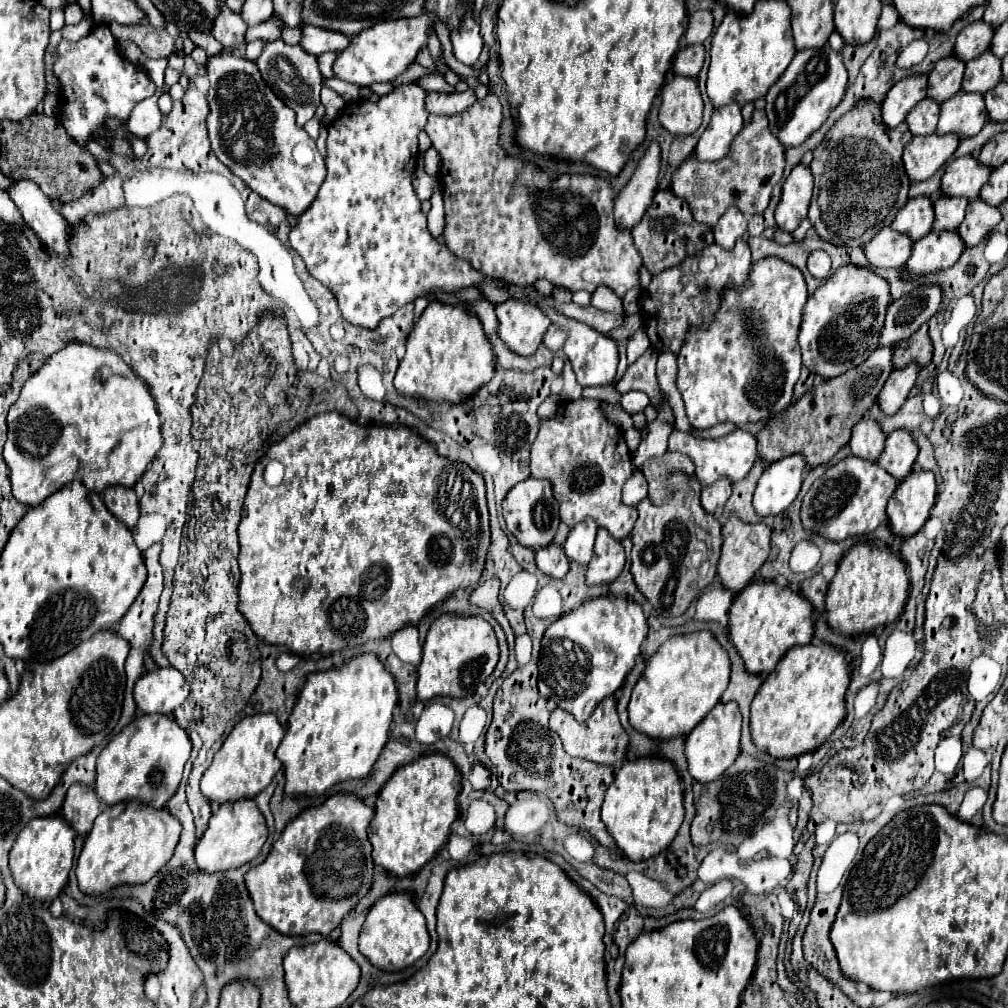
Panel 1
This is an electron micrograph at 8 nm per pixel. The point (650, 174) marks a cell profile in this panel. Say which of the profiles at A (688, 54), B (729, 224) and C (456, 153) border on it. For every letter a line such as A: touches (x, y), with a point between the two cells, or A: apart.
A: apart
B: apart
C: touches (613, 217)

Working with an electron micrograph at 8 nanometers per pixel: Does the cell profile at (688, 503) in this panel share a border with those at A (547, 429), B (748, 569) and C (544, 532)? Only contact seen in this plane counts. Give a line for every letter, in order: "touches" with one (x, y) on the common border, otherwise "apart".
A: touches (635, 521)
B: touches (720, 549)
C: apart

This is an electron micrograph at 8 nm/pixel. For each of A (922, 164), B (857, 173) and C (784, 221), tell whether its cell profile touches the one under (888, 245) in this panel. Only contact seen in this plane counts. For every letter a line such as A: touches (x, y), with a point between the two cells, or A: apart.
A: apart
B: touches (874, 236)
C: apart

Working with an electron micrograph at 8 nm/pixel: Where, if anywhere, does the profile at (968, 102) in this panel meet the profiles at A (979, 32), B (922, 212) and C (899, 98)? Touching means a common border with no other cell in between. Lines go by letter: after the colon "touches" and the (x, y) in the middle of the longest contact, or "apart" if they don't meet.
A: apart
B: apart
C: apart

